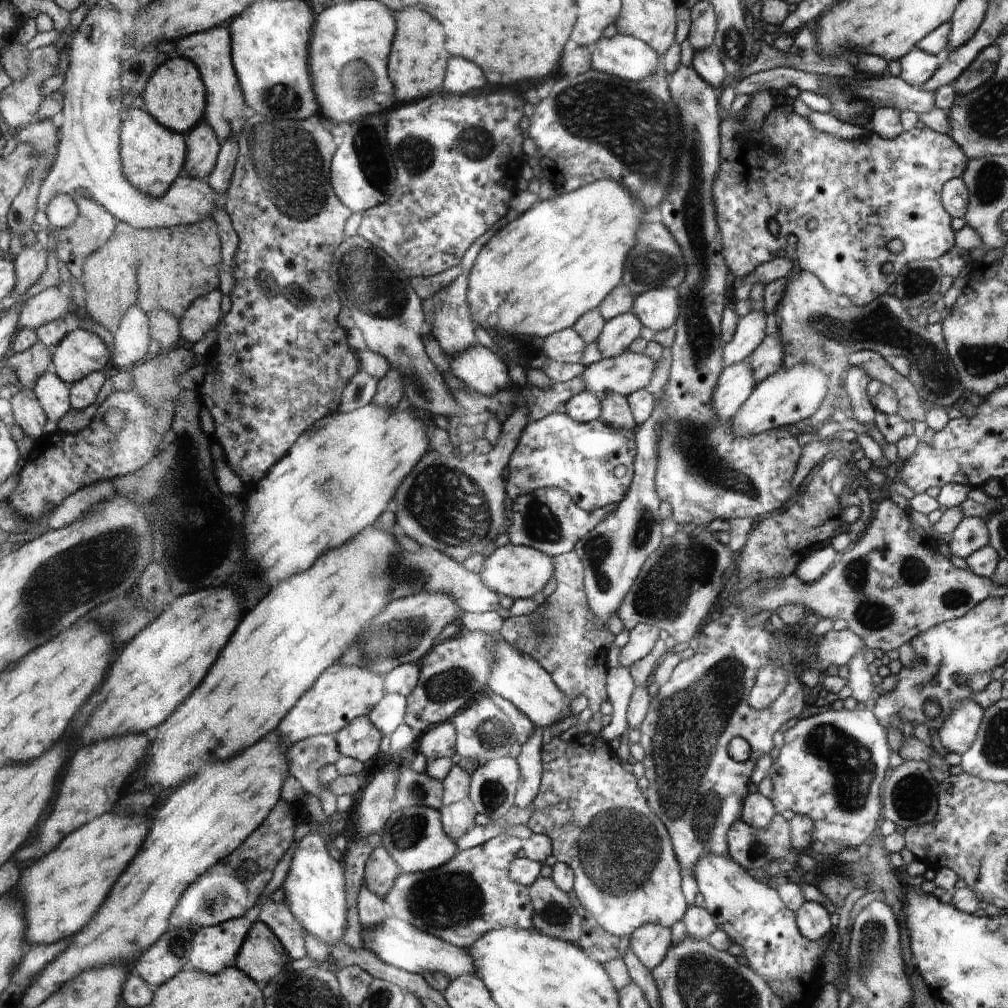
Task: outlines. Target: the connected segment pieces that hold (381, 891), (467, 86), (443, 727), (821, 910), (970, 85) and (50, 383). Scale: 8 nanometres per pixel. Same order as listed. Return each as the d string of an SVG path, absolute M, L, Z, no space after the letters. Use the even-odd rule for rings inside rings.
M382 844L369 856L364 868L364 882L378 898L383 898L392 888L400 868L396 861L384 850Z
M464 58L450 60L450 72L446 72L446 92L468 94L470 90L482 90L484 86L486 78L476 64Z
M450 723L438 724L433 731L424 732L418 742L418 751L426 759L450 757L456 759L455 729Z
M805 901L796 913L800 932L806 939L816 941L832 933L831 908L816 902Z
M995 44L982 50L970 66L952 84L955 92L961 96L968 95L977 87L991 80L996 73L999 59L1000 52Z
M54 370L40 378L35 391L49 414L50 422L60 422L74 408L72 386L62 380Z

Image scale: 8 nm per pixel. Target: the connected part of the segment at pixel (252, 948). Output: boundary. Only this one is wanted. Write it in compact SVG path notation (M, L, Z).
M258 921L254 930L250 932L248 949L240 951L235 966L246 973L256 983L268 983L280 975L282 968L288 962L288 954L282 948L281 941L269 925Z

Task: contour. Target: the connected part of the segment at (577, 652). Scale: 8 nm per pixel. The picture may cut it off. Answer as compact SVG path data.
M576 552L556 556L553 560L556 561L554 593L532 614L504 619L499 634L513 648L537 661L568 697L577 698L584 694L588 709L596 714L601 704L609 701L605 688L608 670L605 662L606 649L614 644L614 635L608 628L597 626L585 592L585 569Z

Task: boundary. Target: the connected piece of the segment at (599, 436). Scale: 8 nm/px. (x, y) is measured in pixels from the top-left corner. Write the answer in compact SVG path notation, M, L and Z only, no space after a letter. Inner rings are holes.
M555 411L542 419L528 422L525 431L522 432L519 444L510 458L510 476L506 482L506 493L510 499L514 500L535 491L560 488L564 489L585 512L591 512L596 510L596 506L602 508L606 504L612 504L612 502L618 504L625 500L633 483L636 457L637 446L634 433L623 431L600 418L590 423L578 423L572 417ZM617 466L626 466L628 469L623 478L614 476L614 468Z

